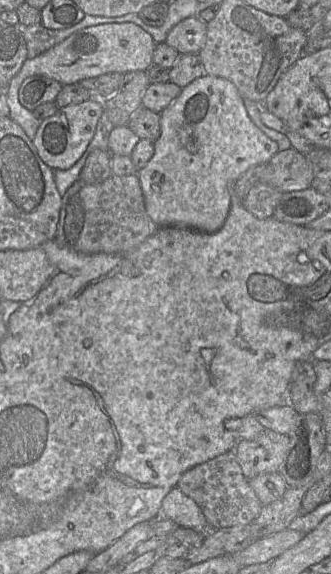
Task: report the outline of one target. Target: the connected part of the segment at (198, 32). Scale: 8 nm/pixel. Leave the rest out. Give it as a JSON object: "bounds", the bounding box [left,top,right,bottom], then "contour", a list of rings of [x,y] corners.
{"bounds":[165,17,207,55],"contour":[[[198,17],[187,18],[175,25],[165,43],[180,55],[198,54],[206,42],[207,24]]]}

